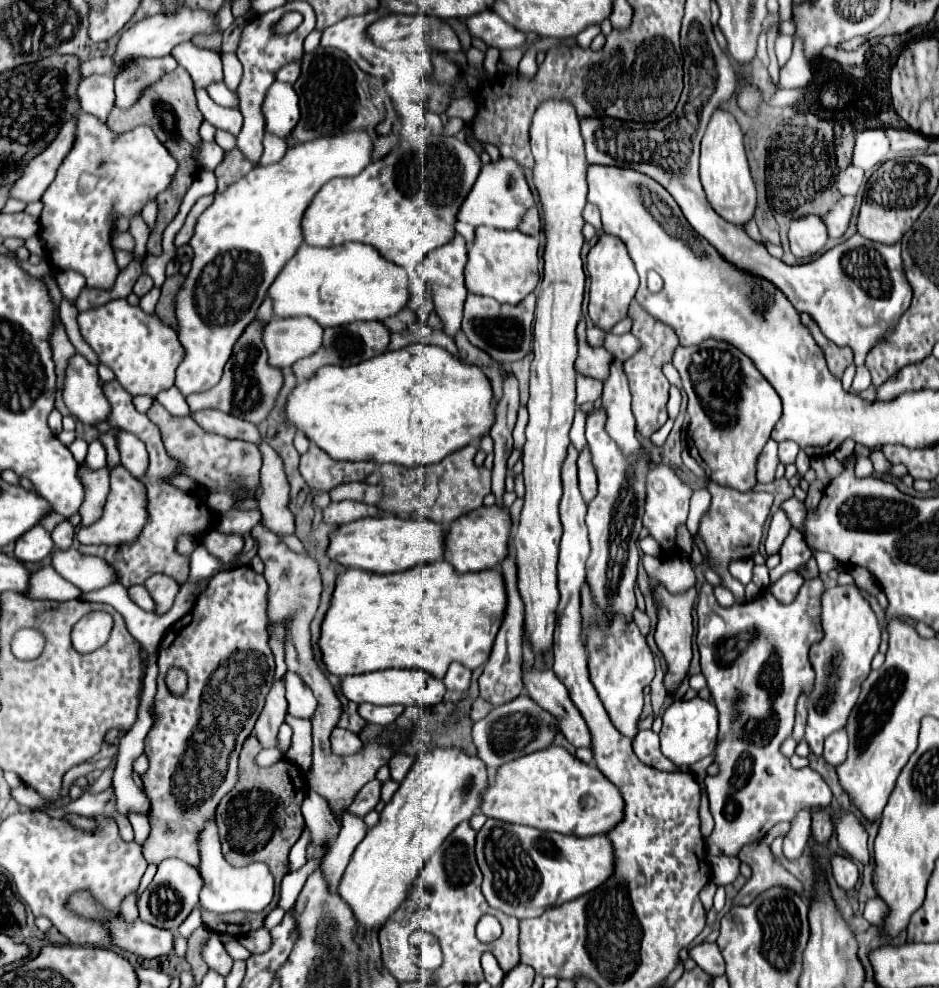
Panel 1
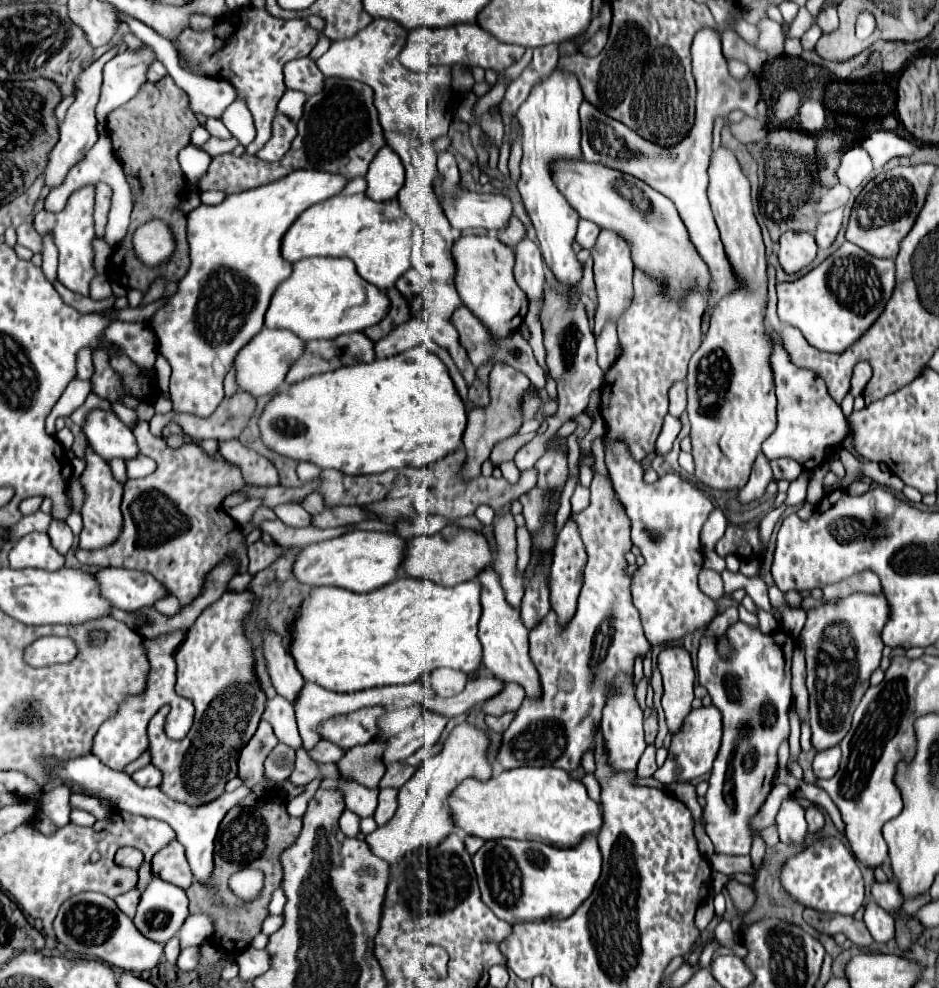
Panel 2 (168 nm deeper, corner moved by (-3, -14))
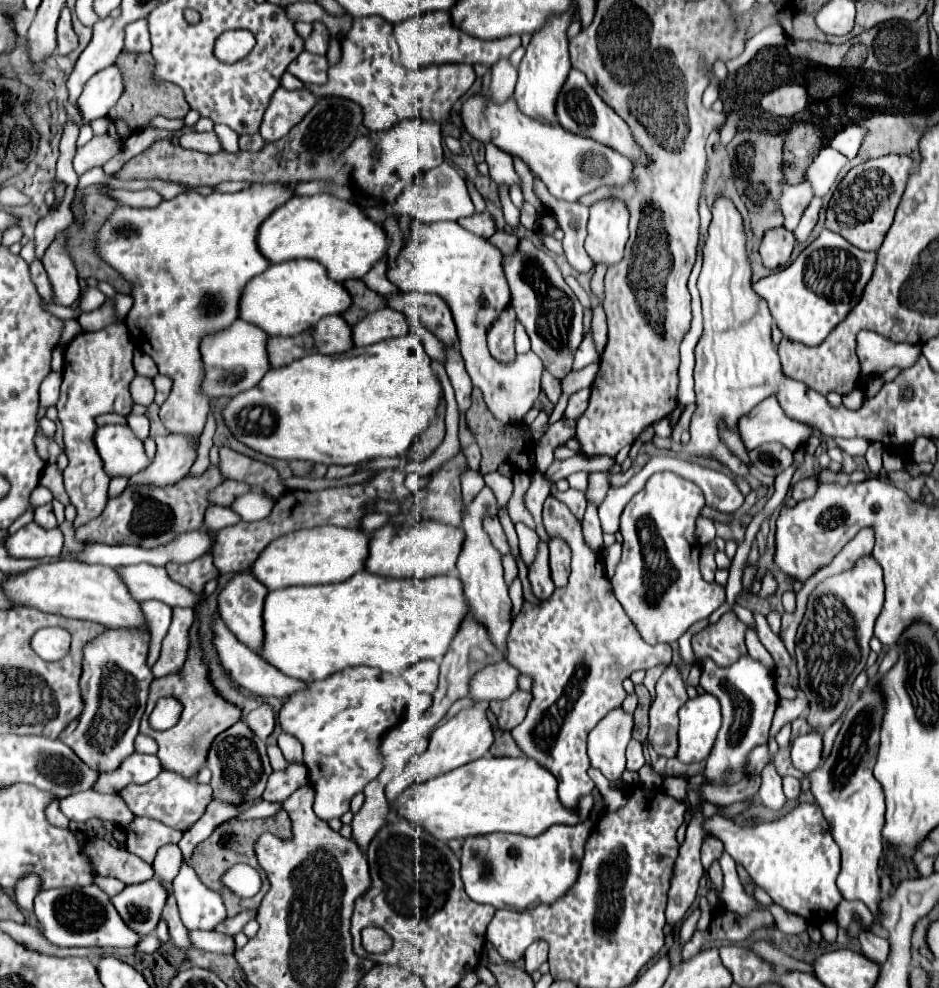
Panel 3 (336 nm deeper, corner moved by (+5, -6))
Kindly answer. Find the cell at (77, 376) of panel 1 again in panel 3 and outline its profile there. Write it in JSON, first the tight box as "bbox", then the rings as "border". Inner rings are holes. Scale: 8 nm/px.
{"bbox":[95,426,151,478],"border":[[[129,426],[97,428],[95,444],[109,478],[131,478],[151,464],[151,460],[145,454],[143,442],[133,434]]]}

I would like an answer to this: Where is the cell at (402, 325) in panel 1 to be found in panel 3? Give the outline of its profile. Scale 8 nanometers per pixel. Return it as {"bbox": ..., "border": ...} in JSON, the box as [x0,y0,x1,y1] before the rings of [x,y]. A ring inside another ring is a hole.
{"bbox":[341,280,385,326],"border":[[[349,280],[343,286],[351,294],[351,300],[353,300],[353,304],[341,314],[349,326],[353,326],[357,320],[361,320],[367,314],[371,314],[375,308],[383,308],[385,306],[383,296],[379,296],[373,290],[369,290],[361,280]]]}

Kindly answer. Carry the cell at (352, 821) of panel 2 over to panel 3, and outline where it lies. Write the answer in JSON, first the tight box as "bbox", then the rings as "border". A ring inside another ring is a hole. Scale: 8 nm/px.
{"bbox":[279,666,411,822],"border":[[[351,666],[351,668],[345,668],[345,670],[341,670],[341,672],[331,674],[331,676],[325,678],[325,680],[309,682],[305,690],[295,692],[293,698],[287,698],[287,700],[285,700],[285,704],[283,704],[281,710],[279,710],[279,724],[281,724],[281,730],[283,730],[285,734],[295,736],[295,738],[303,744],[303,764],[305,764],[307,770],[309,770],[309,784],[311,784],[313,790],[315,790],[315,804],[313,804],[313,810],[315,810],[315,814],[317,814],[321,820],[327,822],[327,820],[331,820],[331,818],[341,818],[341,814],[345,814],[345,812],[349,810],[349,802],[351,802],[353,794],[361,792],[373,778],[379,776],[379,772],[383,770],[383,756],[381,756],[381,752],[379,752],[381,738],[383,738],[393,726],[397,726],[397,724],[405,718],[407,698],[409,698],[409,696],[411,696],[411,686],[405,682],[403,676],[385,674],[385,672],[381,672],[381,670],[377,670],[377,668],[371,668],[371,666]]]}

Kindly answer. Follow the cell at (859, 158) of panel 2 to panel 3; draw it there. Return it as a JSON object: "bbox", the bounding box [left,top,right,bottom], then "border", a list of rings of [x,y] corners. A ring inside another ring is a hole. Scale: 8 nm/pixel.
{"bbox":[805,148,847,196],"border":[[[821,148],[811,166],[805,172],[805,182],[811,184],[813,196],[825,196],[835,190],[839,182],[839,172],[847,164],[847,158],[833,148]]]}

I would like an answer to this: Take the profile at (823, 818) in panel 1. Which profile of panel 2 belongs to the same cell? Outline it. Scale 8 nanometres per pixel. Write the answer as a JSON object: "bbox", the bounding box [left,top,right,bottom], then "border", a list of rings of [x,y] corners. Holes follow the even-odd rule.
{"bbox":[805,806,825,836],"border":[[[815,806],[805,810],[805,818],[807,818],[807,824],[809,824],[809,834],[813,834],[813,836],[825,826],[825,818],[819,812],[819,808],[815,808]]]}

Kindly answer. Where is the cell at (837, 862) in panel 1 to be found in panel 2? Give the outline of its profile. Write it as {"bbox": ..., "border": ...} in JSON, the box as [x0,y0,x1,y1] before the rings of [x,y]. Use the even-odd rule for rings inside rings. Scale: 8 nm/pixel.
{"bbox":[781,838,863,916],"border":[[[827,838],[813,842],[807,850],[787,860],[781,870],[781,882],[785,890],[801,902],[805,908],[821,912],[837,912],[853,916],[863,904],[863,874],[855,864],[853,854],[839,838]]]}

